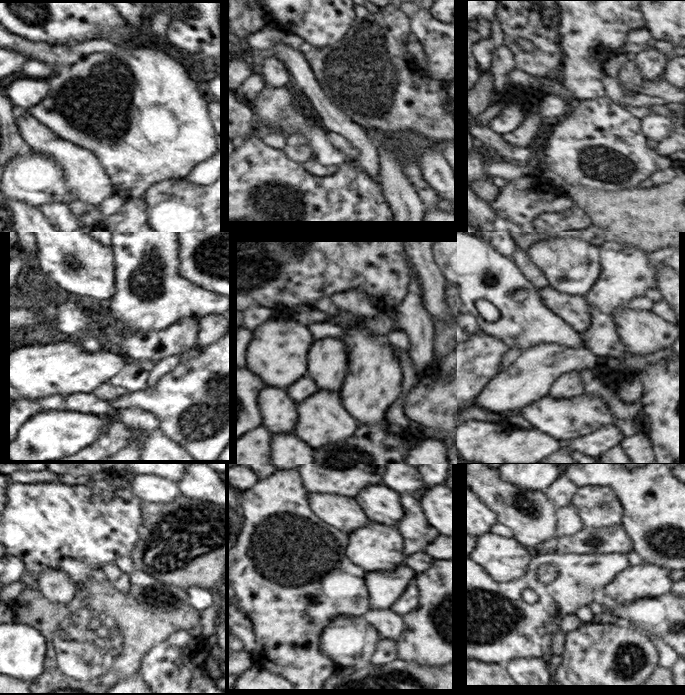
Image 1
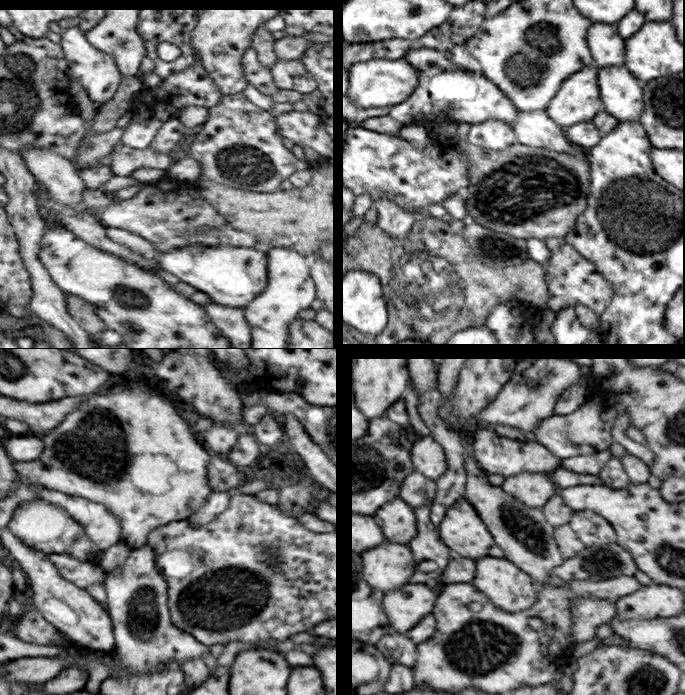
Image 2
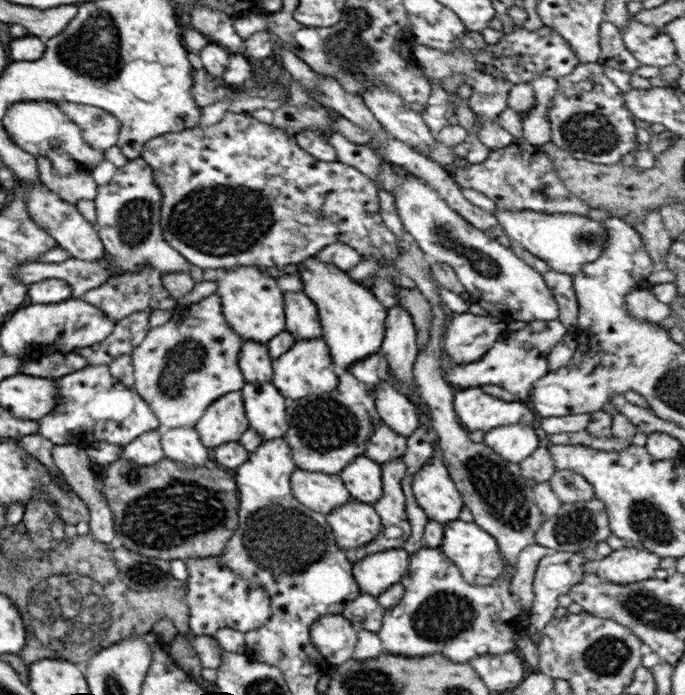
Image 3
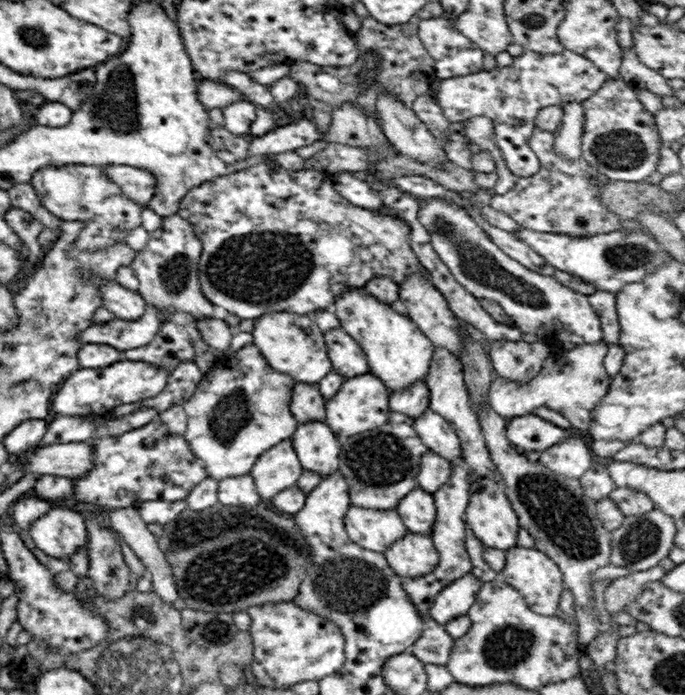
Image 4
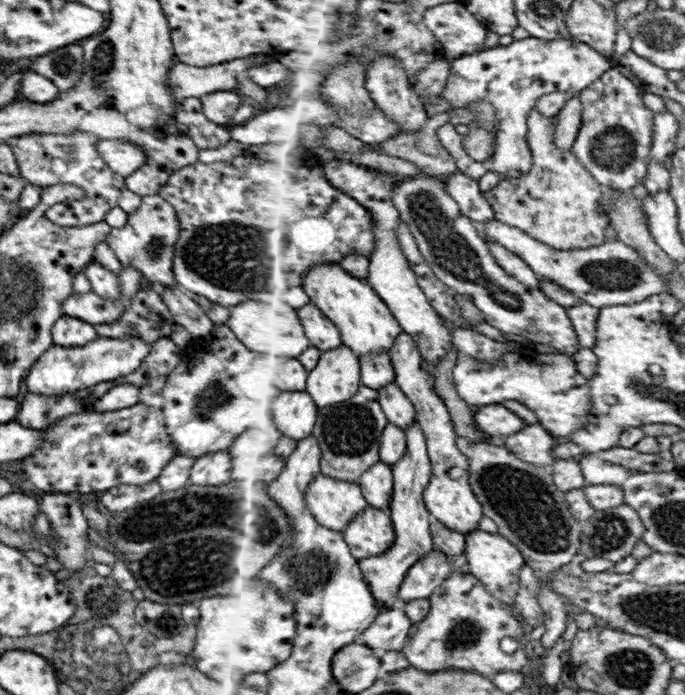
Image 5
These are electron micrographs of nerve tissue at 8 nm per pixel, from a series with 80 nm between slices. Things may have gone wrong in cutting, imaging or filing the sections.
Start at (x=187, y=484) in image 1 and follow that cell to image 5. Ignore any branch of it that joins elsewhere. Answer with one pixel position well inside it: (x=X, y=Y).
(x=213, y=469)

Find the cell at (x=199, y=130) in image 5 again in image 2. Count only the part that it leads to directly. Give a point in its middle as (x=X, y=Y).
(x=222, y=477)

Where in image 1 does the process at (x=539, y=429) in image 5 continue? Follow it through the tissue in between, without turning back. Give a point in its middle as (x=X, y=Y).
(x=533, y=474)

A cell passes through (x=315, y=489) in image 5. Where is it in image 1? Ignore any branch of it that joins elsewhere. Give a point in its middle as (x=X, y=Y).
(x=341, y=512)

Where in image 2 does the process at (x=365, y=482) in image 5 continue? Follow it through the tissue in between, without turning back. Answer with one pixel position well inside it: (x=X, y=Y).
(x=395, y=518)

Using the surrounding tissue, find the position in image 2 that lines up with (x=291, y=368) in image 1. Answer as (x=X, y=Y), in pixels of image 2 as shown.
(x=617, y=7)

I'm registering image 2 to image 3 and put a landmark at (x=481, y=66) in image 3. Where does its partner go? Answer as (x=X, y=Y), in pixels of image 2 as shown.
(x=134, y=106)

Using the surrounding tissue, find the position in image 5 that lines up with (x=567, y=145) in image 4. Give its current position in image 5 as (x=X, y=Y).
(x=559, y=141)

